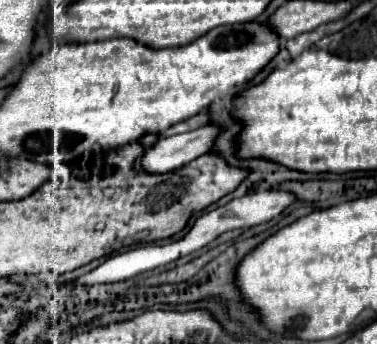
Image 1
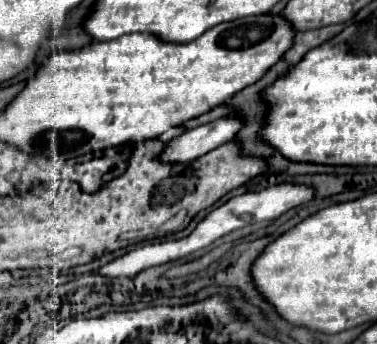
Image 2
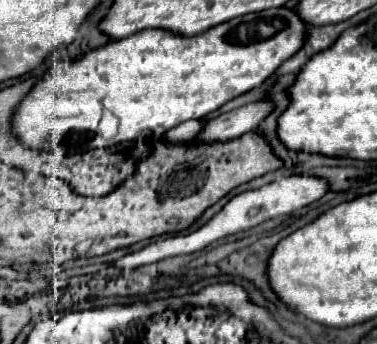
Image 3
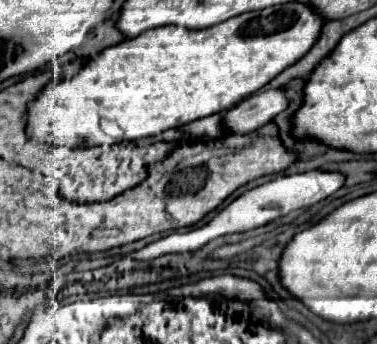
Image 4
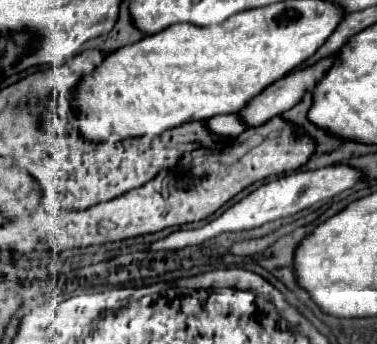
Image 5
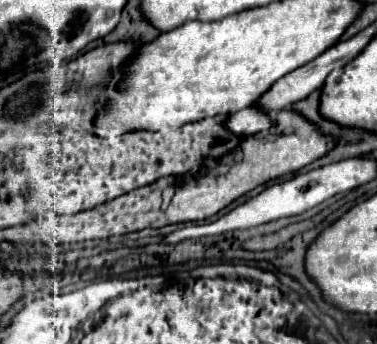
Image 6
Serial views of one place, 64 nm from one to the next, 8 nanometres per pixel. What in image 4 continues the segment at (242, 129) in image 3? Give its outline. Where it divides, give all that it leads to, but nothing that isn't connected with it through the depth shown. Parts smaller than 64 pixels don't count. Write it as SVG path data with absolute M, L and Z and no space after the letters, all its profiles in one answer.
M284 86L264 90L262 94L250 96L236 108L228 110L224 116L224 124L232 134L248 134L266 122L270 122L276 114L280 114L290 104L290 94Z

